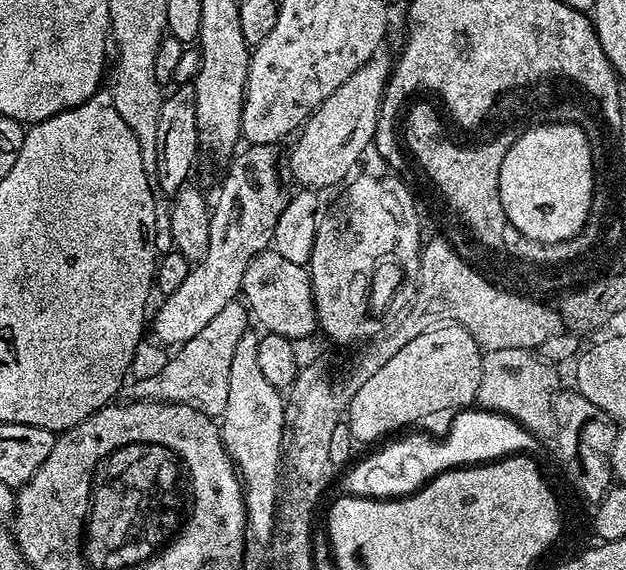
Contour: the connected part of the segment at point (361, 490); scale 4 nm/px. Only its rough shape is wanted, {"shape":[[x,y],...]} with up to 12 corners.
{"shape":[[457,412],[444,438],[358,459],[341,494],[405,498],[445,471],[532,453],[515,419]]}

